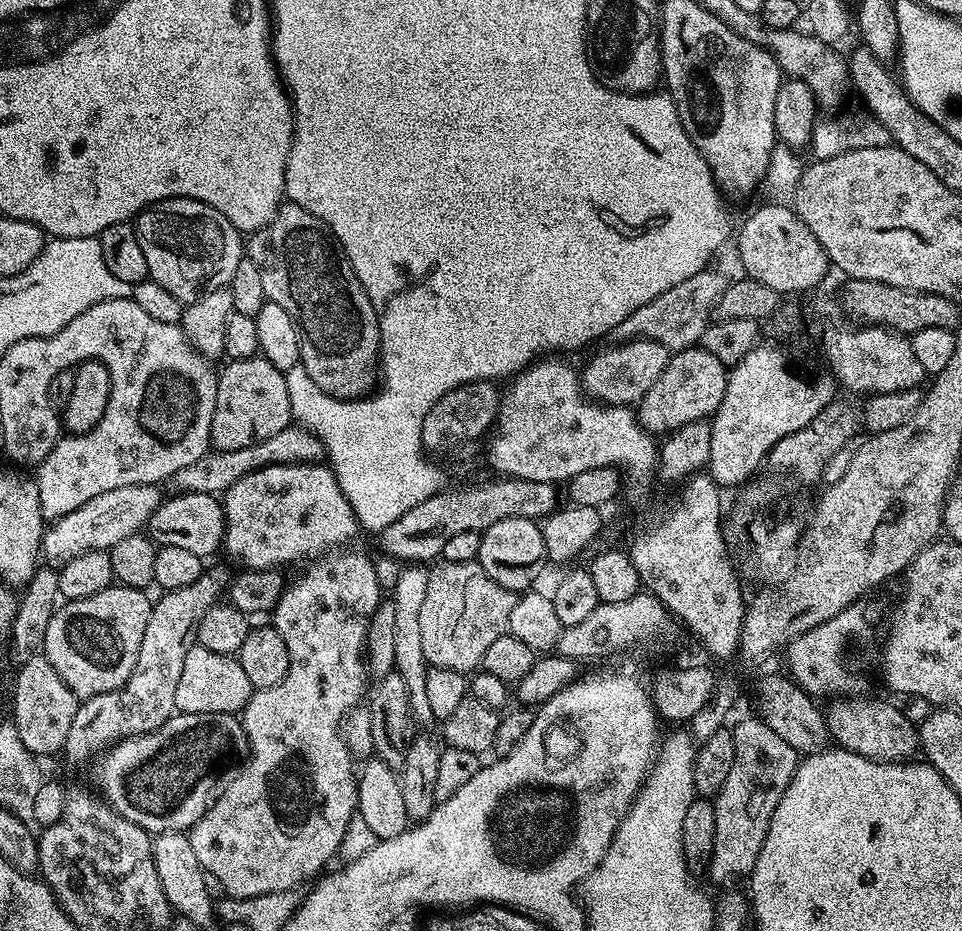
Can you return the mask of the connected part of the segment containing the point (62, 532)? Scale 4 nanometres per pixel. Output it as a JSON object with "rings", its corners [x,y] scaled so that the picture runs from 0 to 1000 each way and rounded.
{"rings":[[[140,520],[123,522],[123,526],[110,526],[110,531],[102,531],[102,535],[94,535],[94,539],[81,544],[81,548],[57,560],[47,570],[44,581],[45,600],[51,607],[65,608],[72,602],[81,599],[81,595],[115,591],[120,584],[127,582],[127,578],[135,578],[135,574],[147,570],[153,564],[154,557],[160,548],[164,548],[168,538],[166,526],[161,520]]]}

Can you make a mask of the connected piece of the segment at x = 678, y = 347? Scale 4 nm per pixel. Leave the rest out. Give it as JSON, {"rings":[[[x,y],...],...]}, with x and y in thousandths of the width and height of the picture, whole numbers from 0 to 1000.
{"rings":[[[740,291],[721,294],[721,299],[713,299],[713,303],[705,303],[705,307],[692,311],[692,316],[684,316],[684,320],[672,324],[672,329],[663,329],[659,337],[655,337],[648,346],[642,346],[642,350],[636,353],[635,364],[640,367],[679,365],[692,372],[699,380],[725,373],[741,343],[746,320],[751,320],[755,308],[752,294]]]}

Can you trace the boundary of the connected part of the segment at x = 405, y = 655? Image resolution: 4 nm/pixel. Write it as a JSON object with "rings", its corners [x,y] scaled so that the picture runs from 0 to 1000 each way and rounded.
{"rings":[[[432,604],[425,605],[417,609],[413,627],[405,633],[405,643],[411,652],[410,720],[418,724],[426,740],[427,772],[437,778],[450,777],[453,773],[451,763],[447,763],[447,750],[443,745],[443,728],[447,714],[442,699],[439,698],[439,651],[443,643],[446,618],[444,609]]]}

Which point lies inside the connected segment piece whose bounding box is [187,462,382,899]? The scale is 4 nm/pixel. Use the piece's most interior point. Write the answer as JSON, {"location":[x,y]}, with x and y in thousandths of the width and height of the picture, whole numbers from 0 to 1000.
{"location":[288,884]}

